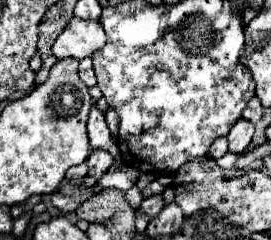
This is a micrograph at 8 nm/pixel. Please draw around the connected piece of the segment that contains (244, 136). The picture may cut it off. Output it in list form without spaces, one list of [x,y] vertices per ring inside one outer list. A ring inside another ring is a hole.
[[[240,118],[240,120],[232,126],[232,130],[230,130],[230,134],[228,134],[228,142],[230,142],[230,144],[228,144],[228,150],[230,150],[232,154],[244,154],[246,148],[248,148],[248,144],[252,142],[252,136],[254,136],[254,124]]]

